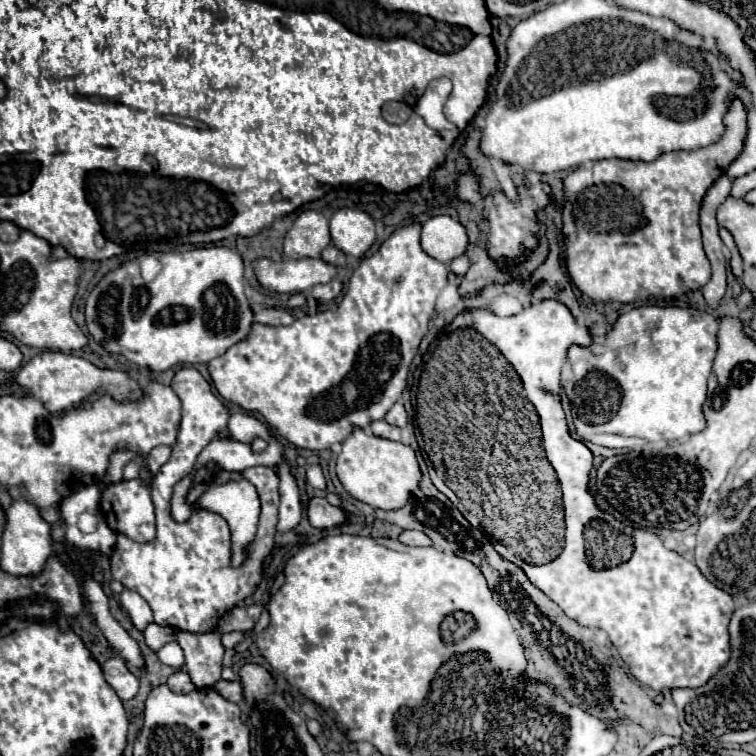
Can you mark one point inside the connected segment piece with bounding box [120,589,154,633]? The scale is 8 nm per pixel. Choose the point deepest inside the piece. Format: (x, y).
(137, 608)

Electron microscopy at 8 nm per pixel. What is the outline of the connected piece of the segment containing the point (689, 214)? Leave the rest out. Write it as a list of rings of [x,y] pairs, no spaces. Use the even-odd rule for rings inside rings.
[[[734,99],[732,107],[728,109],[726,117],[726,133],[722,137],[722,141],[706,147],[706,149],[696,149],[696,151],[674,151],[674,153],[664,153],[662,157],[658,157],[652,163],[644,163],[644,161],[624,161],[624,159],[602,159],[602,161],[594,161],[592,167],[578,167],[576,171],[572,171],[566,179],[564,179],[564,187],[566,187],[566,199],[564,199],[564,209],[562,209],[562,217],[564,217],[564,235],[566,235],[566,269],[568,275],[572,279],[572,283],[590,299],[594,301],[618,301],[618,303],[632,303],[632,301],[646,301],[650,297],[662,297],[662,299],[672,299],[672,297],[680,297],[686,295],[688,291],[698,291],[702,289],[708,281],[710,281],[710,265],[706,259],[706,253],[702,249],[702,233],[700,233],[700,203],[708,191],[708,187],[726,171],[726,167],[740,155],[742,147],[744,147],[744,139],[746,139],[746,109],[742,105],[740,99]]]

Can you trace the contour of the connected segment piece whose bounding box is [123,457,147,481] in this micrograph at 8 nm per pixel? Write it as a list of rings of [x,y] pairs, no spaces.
[[[138,457],[138,462],[129,462],[123,470],[123,480],[131,480],[137,478],[139,475],[139,471],[146,467],[146,459]]]

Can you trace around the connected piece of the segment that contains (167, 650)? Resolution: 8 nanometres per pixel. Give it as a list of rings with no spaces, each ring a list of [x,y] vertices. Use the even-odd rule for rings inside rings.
[[[178,643],[164,645],[156,655],[164,665],[170,665],[170,667],[176,667],[176,669],[180,669],[184,665],[184,653],[182,653],[182,647]]]

